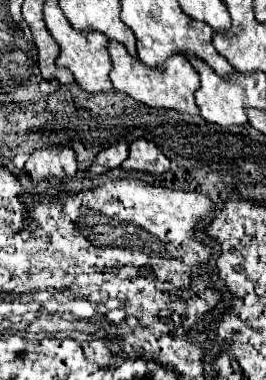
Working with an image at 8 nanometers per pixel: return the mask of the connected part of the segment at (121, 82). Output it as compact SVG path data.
M109 41L109 55L113 59L113 69L109 73L109 79L117 91L125 91L135 101L141 101L149 107L165 107L165 109L177 109L183 113L199 115L199 109L195 105L193 93L199 87L199 75L183 55L173 55L165 61L165 67L145 67L139 57L129 57L129 51L121 47L117 41Z

